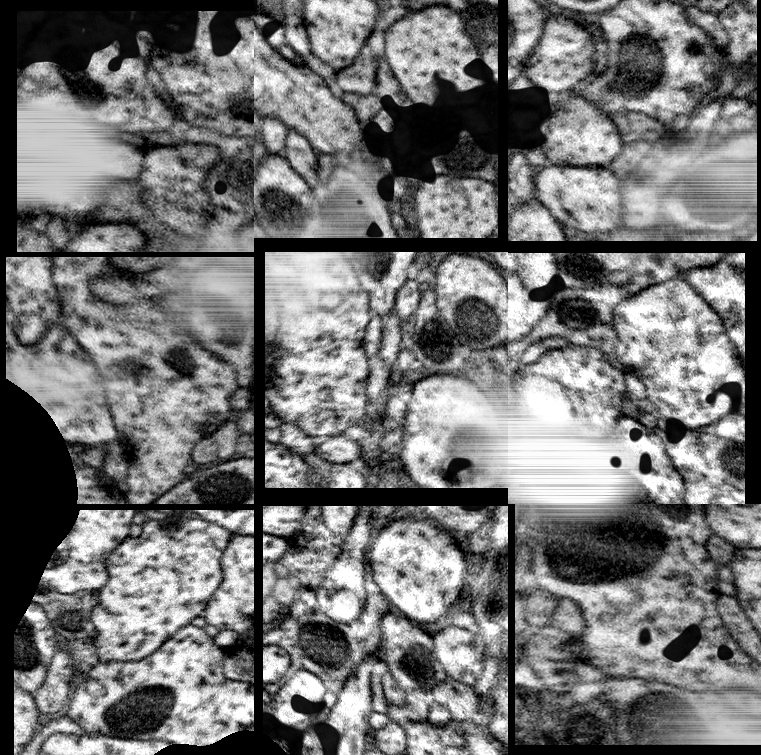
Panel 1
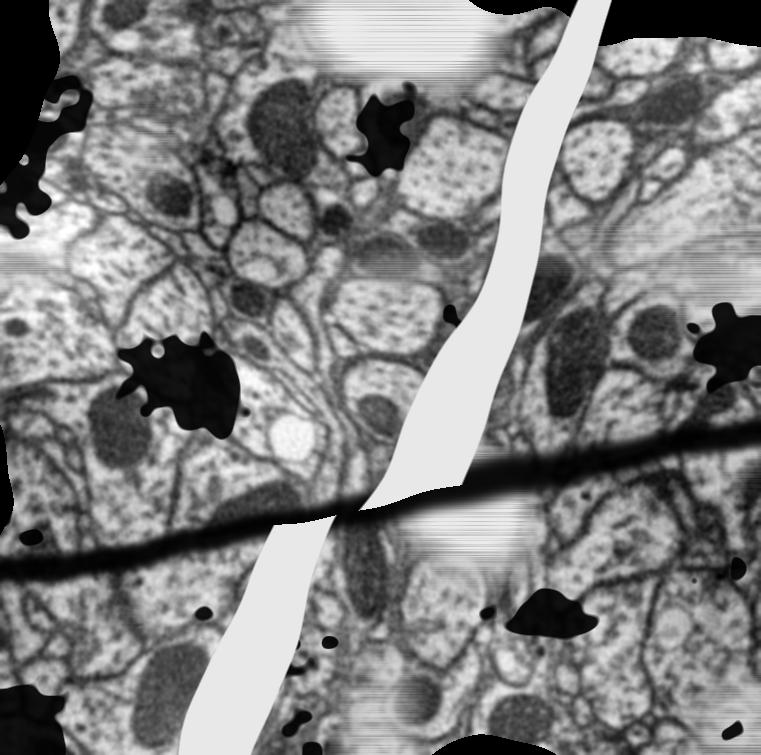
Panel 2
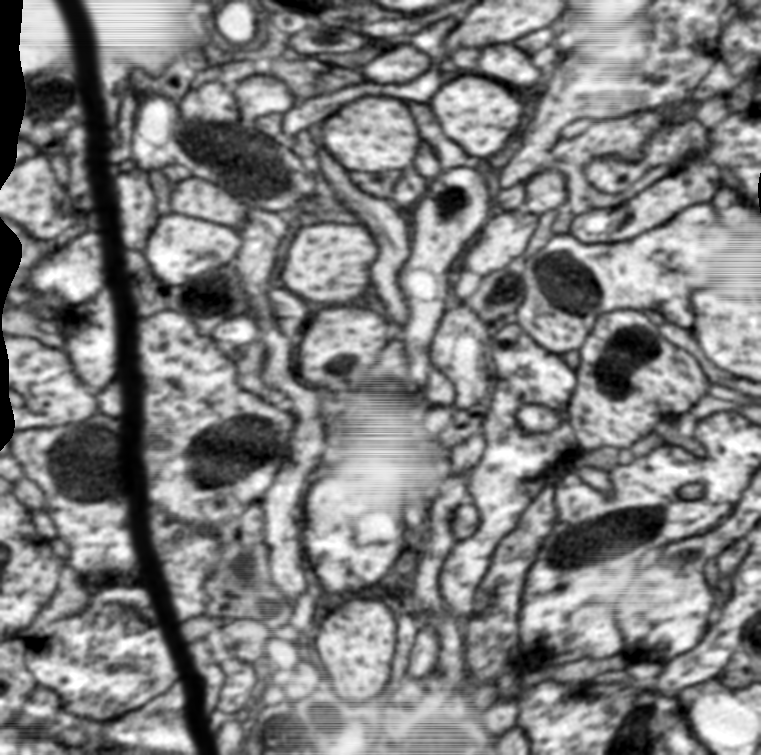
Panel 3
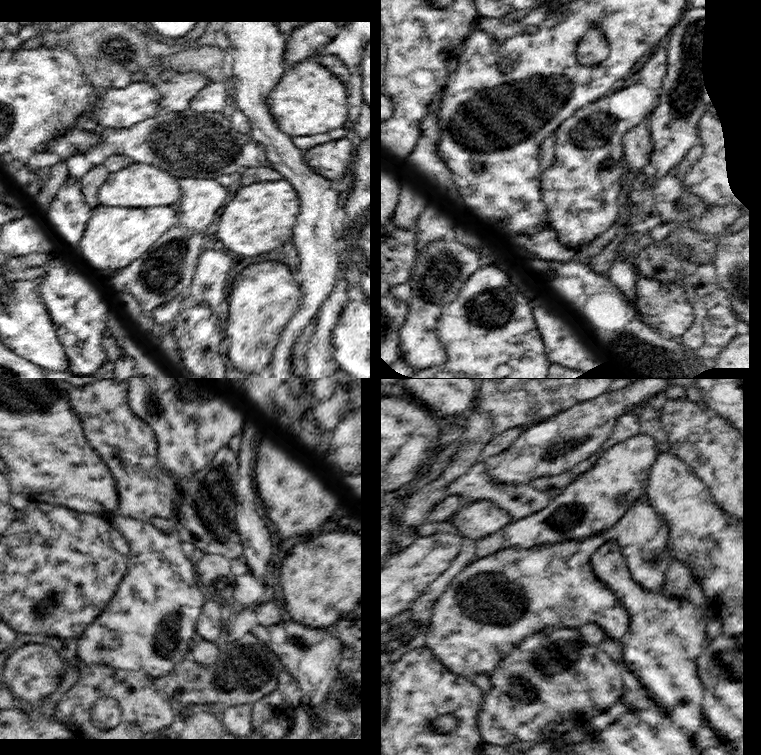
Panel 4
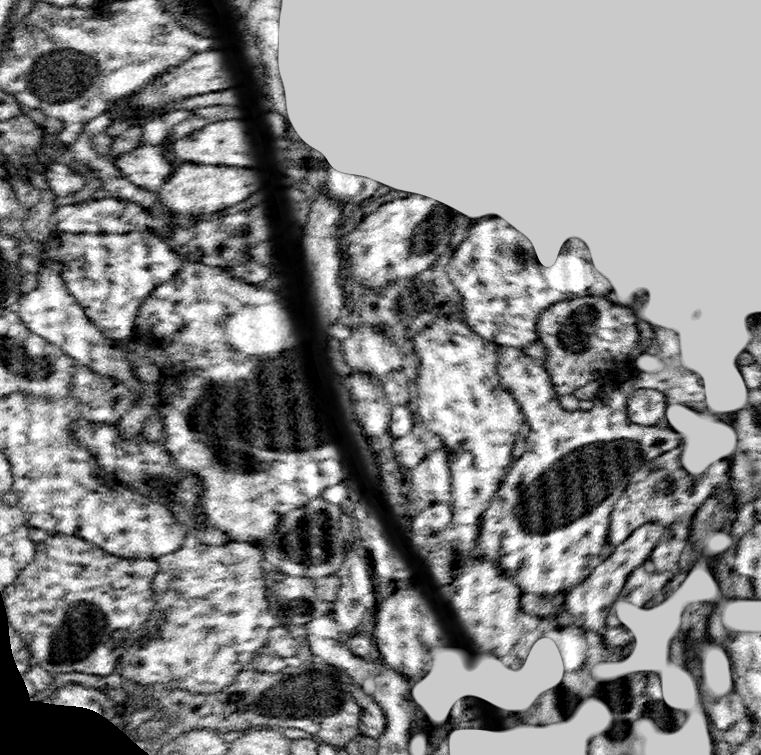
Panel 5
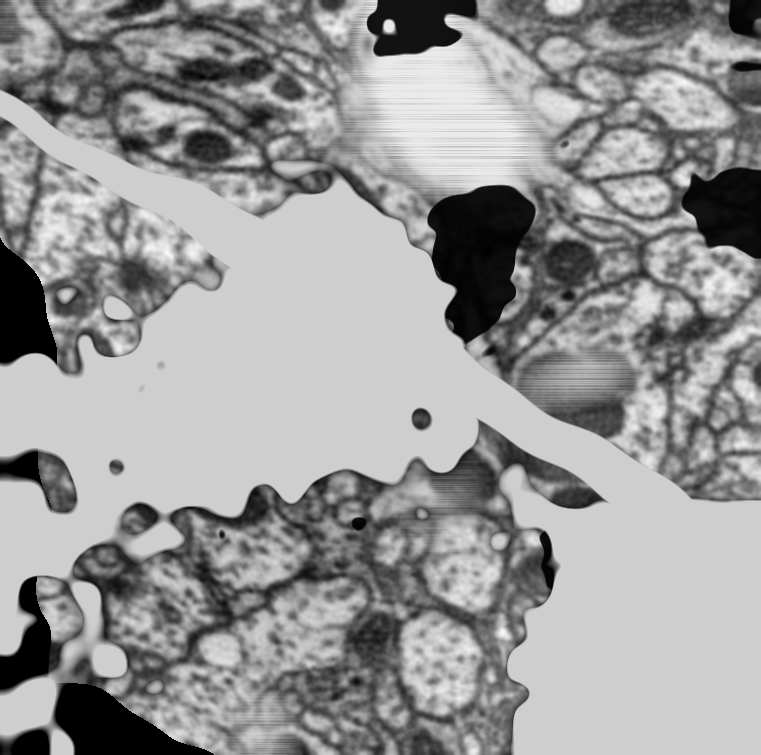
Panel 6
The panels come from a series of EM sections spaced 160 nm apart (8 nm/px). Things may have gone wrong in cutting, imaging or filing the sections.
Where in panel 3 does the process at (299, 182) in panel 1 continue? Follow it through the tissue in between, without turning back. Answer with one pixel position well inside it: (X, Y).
(564, 286)

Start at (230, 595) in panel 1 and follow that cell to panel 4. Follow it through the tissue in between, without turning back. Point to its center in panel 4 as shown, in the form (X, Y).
(491, 126)

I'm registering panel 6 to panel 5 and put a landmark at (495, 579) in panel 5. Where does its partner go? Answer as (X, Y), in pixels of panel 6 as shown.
(286, 574)

